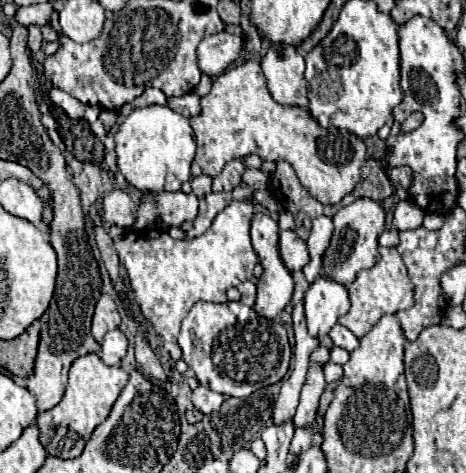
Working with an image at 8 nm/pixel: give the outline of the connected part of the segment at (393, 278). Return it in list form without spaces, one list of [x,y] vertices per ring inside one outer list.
[[[380,248],[380,260],[376,262],[376,266],[358,272],[356,280],[348,286],[348,292],[352,308],[348,310],[348,314],[340,316],[338,322],[352,330],[356,338],[366,336],[384,314],[396,314],[398,310],[412,306],[412,282],[408,282],[408,272],[404,270],[400,256],[396,254],[396,248]]]

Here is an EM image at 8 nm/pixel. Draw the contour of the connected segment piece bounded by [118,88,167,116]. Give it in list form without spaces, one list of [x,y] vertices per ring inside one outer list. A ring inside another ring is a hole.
[[[146,88],[142,96],[134,98],[134,100],[132,100],[132,102],[128,102],[128,104],[124,104],[124,106],[118,110],[118,114],[128,116],[128,114],[130,114],[132,110],[136,110],[136,108],[152,106],[153,104],[167,105],[167,97],[164,96],[164,92],[162,92],[162,90],[158,90],[158,88]]]

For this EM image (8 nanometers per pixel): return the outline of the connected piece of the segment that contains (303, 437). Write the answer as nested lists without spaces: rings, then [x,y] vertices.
[[[316,414],[316,420],[314,424],[308,424],[308,426],[296,426],[294,428],[294,438],[290,442],[290,452],[294,456],[298,456],[300,452],[312,448],[312,446],[318,446],[324,438],[324,418],[320,414]]]

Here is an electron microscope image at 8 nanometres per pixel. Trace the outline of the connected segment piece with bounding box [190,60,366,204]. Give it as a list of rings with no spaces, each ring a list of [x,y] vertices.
[[[248,60],[240,66],[228,68],[220,76],[214,78],[212,90],[200,98],[200,114],[190,118],[190,126],[194,128],[194,138],[196,138],[196,162],[200,164],[202,172],[208,176],[218,176],[226,162],[234,158],[246,158],[250,154],[258,154],[262,160],[272,160],[280,162],[286,160],[292,164],[292,168],[298,174],[298,180],[302,186],[322,204],[338,204],[346,194],[350,194],[360,180],[360,168],[366,162],[366,146],[364,142],[346,132],[346,130],[336,130],[336,128],[322,128],[308,110],[304,108],[288,108],[280,106],[268,92],[264,72],[260,68],[258,60]]]

